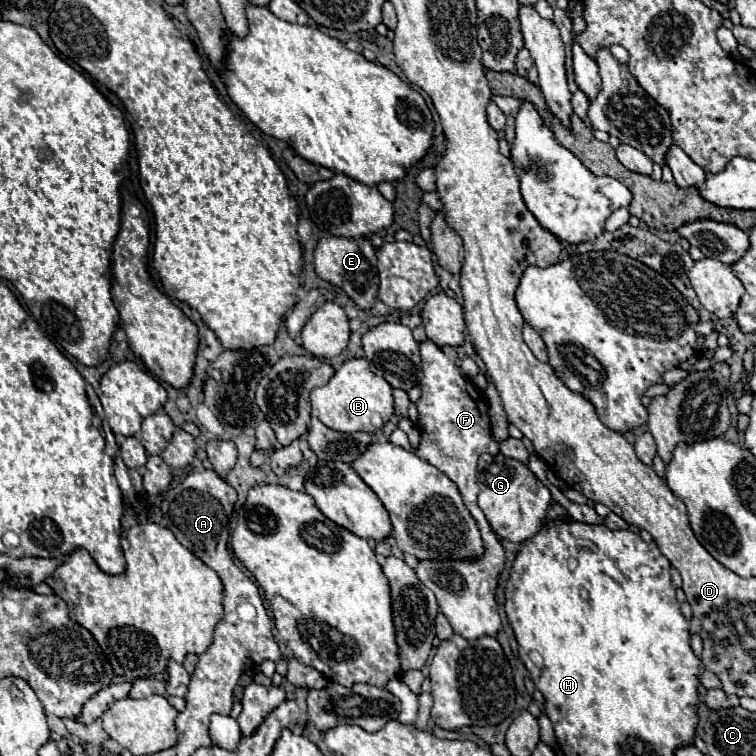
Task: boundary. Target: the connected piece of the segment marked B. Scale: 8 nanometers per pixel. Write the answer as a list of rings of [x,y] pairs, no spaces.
[[[349,359],[345,361],[331,381],[323,387],[317,387],[311,391],[311,409],[317,419],[327,425],[333,431],[341,433],[375,433],[379,431],[389,417],[393,415],[393,395],[391,395],[391,385],[383,381],[383,377],[371,373],[369,365],[365,359]]]

